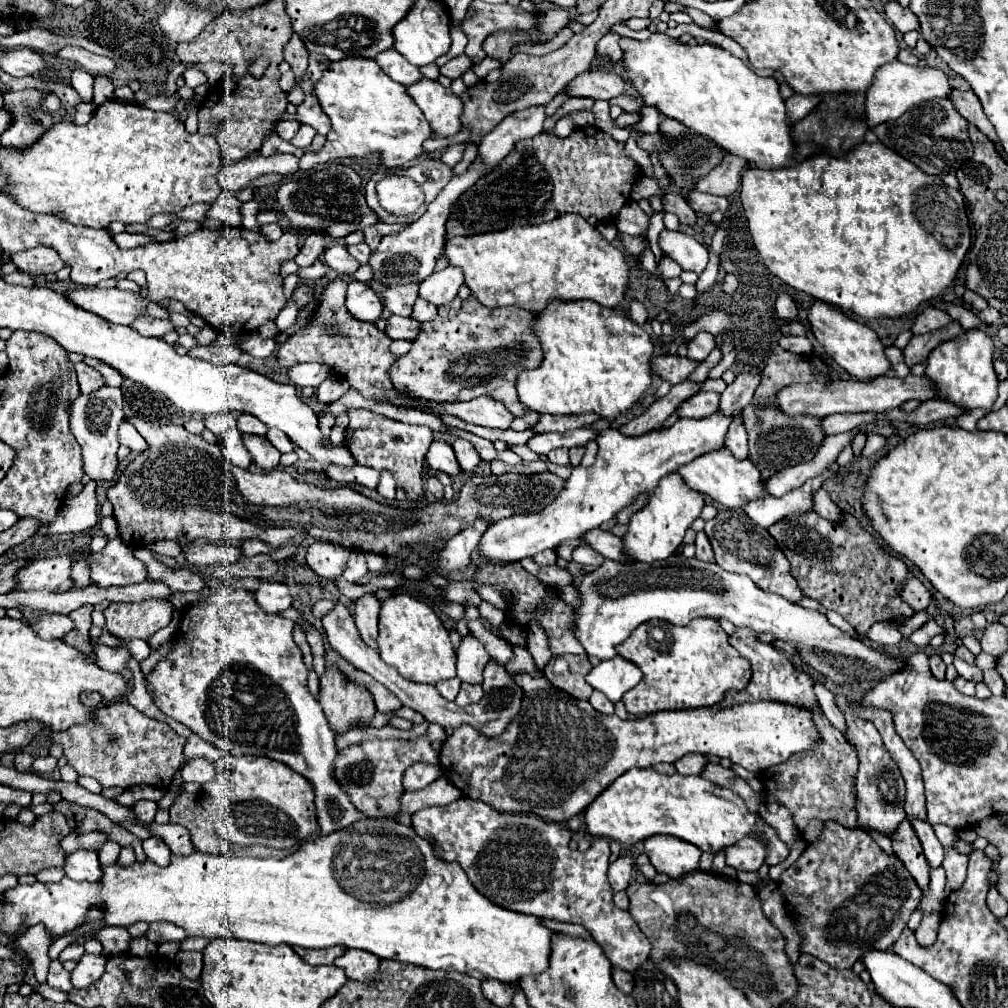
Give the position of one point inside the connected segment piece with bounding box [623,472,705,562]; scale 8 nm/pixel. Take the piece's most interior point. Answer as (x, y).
(656, 531)

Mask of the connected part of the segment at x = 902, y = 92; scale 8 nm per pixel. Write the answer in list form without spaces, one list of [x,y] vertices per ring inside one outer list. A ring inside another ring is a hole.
[[[895,60],[879,68],[879,72],[875,72],[875,84],[865,94],[867,124],[869,128],[873,128],[875,124],[895,120],[903,116],[909,108],[935,98],[949,98],[951,92],[953,92],[953,86],[949,84],[949,76],[943,70],[937,70],[931,66],[909,66]]]

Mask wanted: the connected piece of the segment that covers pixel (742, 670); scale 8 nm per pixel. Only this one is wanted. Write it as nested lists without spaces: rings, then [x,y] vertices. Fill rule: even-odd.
[[[699,618],[687,626],[675,626],[665,620],[643,622],[617,646],[617,654],[637,664],[643,672],[643,680],[623,696],[625,708],[633,716],[659,710],[711,708],[727,690],[741,690],[751,680],[747,660],[731,648],[729,636],[713,618]]]

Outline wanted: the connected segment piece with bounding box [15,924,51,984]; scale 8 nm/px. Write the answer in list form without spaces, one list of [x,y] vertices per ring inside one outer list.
[[[35,924],[31,926],[25,936],[21,936],[15,946],[19,948],[19,952],[23,952],[31,964],[33,964],[33,972],[35,978],[43,984],[47,978],[47,970],[49,970],[49,944],[51,944],[51,934],[45,928],[45,924]]]

